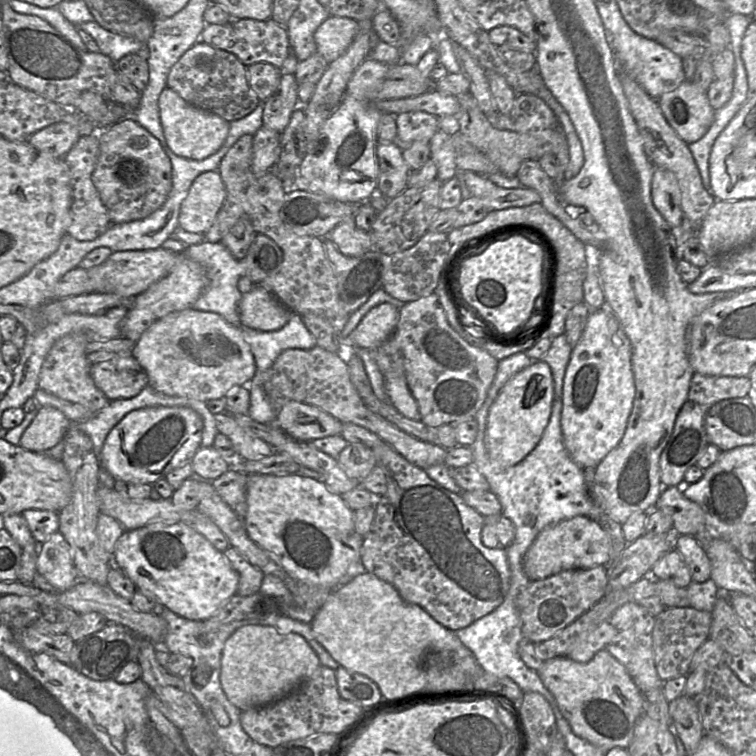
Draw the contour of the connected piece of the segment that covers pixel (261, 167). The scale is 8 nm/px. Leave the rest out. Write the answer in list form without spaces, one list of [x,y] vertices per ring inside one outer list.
[[[264,125],[254,134],[252,171],[263,174],[277,162],[280,154],[280,133]]]

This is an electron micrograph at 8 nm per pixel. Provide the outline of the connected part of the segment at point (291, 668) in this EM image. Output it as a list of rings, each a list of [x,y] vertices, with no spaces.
[[[245,625],[225,642],[220,683],[229,702],[245,711],[270,704],[296,691],[319,666],[316,652],[301,635],[283,633],[274,626]]]

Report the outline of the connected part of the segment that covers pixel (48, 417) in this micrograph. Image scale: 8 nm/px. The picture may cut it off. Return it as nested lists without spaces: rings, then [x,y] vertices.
[[[39,407],[18,445],[31,452],[46,452],[63,439],[70,423],[58,409]]]

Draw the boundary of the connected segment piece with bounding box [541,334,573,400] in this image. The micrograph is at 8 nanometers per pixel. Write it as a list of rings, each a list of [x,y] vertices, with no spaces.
[[[561,334],[552,339],[550,349],[541,359],[551,368],[554,382],[554,398],[562,400],[564,376],[572,349],[566,335]]]

